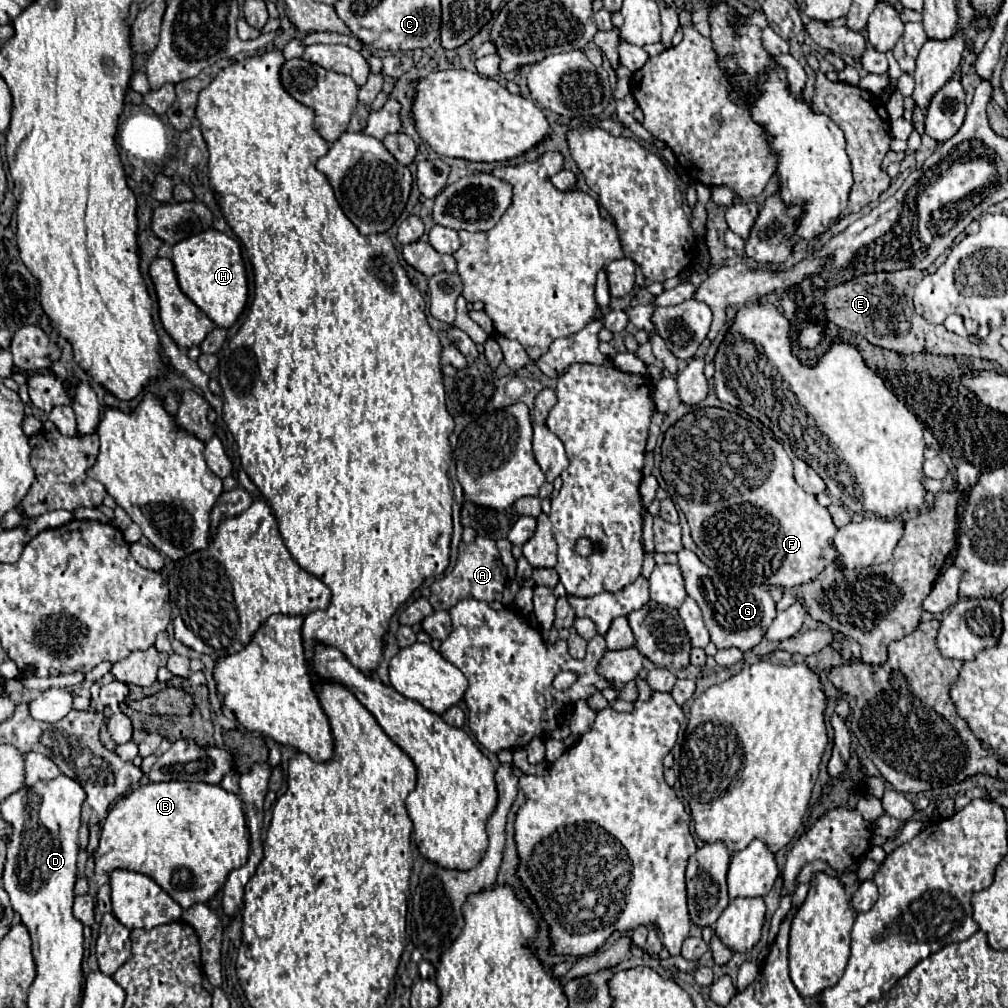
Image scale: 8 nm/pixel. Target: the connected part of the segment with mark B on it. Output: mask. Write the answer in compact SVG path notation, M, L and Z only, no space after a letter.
M168 781L148 783L128 795L124 795L108 813L102 823L100 843L94 851L96 873L112 873L116 869L128 869L152 877L182 909L194 903L206 903L224 885L226 875L234 867L246 863L250 851L248 827L244 819L244 807L238 795L224 791L218 785Z

